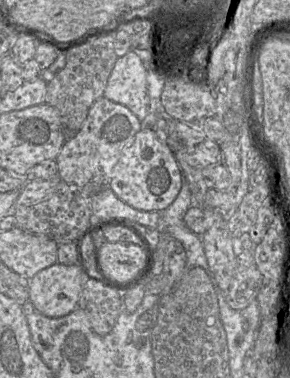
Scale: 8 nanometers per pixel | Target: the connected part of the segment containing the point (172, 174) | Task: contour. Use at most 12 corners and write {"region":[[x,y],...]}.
{"region":[[143,127],[108,188],[131,207],[163,211],[182,187],[162,132]]}

